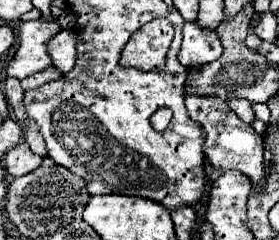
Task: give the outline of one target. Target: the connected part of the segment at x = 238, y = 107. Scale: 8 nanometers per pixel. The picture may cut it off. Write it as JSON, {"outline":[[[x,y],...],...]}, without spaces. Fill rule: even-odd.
{"outline":[[[235,98],[235,100],[229,100],[229,108],[243,120],[243,122],[247,122],[247,124],[251,124],[253,122],[253,118],[255,118],[255,114],[253,114],[253,110],[251,110],[251,102],[249,100],[243,100],[243,98]]]}

